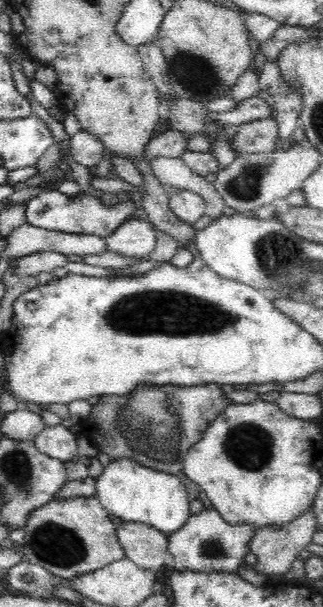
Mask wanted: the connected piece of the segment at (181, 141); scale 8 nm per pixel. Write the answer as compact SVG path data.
M176 129L166 130L158 137L153 139L146 146L144 158L148 164L152 164L155 160L162 157L182 158L187 153L188 141L192 139L187 133L182 133Z

